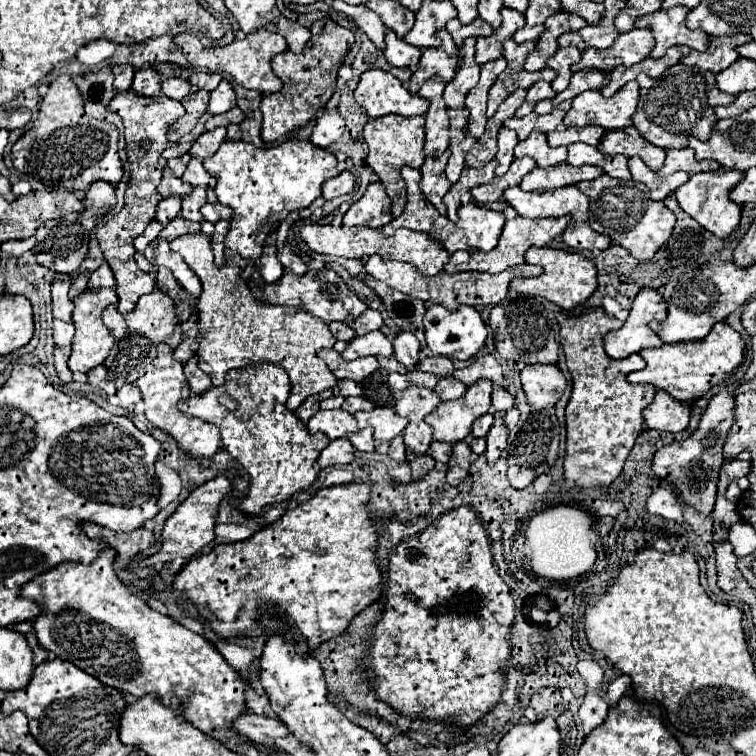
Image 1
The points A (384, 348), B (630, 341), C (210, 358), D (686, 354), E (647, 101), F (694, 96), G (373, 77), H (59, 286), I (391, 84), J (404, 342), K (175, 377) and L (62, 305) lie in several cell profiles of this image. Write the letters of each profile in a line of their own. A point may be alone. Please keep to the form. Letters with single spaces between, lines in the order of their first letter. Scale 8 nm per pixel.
A
B
C
D
E F
G I
H L
J
K

